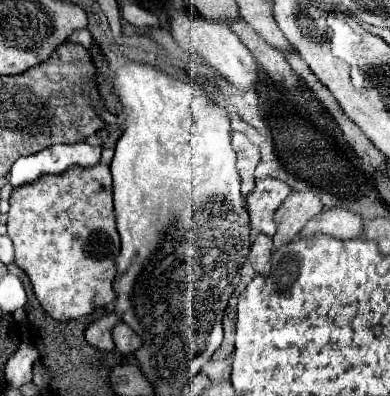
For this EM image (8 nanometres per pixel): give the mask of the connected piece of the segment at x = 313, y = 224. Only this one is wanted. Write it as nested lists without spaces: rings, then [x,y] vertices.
[[[336,206],[330,210],[320,212],[314,216],[302,230],[304,236],[312,234],[328,234],[340,240],[350,240],[350,238],[360,238],[364,230],[364,220],[360,214],[346,210],[344,206]]]

